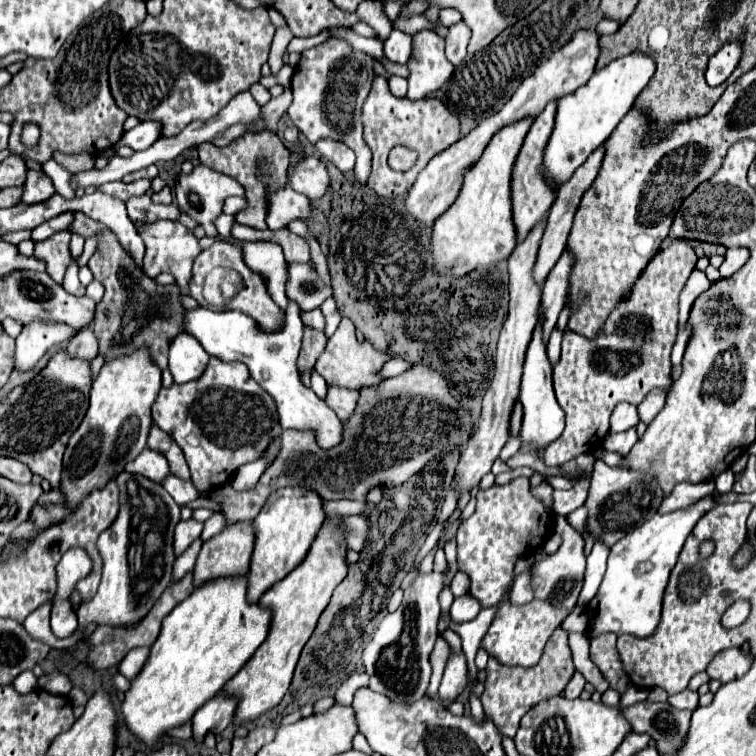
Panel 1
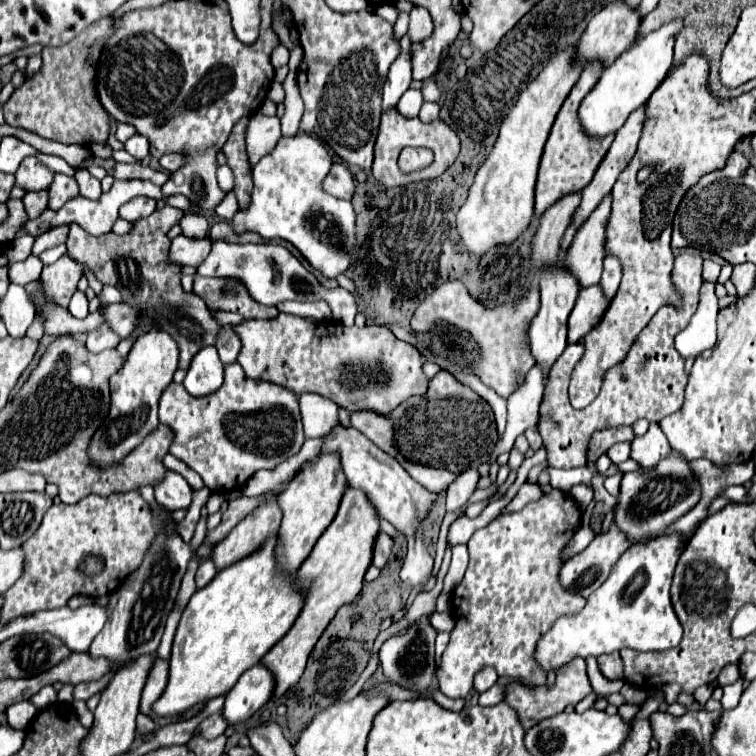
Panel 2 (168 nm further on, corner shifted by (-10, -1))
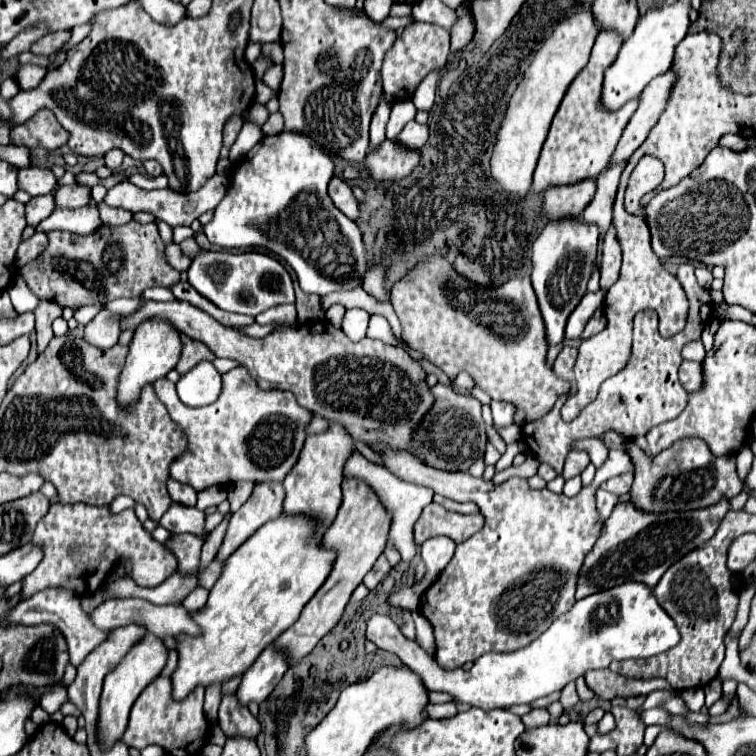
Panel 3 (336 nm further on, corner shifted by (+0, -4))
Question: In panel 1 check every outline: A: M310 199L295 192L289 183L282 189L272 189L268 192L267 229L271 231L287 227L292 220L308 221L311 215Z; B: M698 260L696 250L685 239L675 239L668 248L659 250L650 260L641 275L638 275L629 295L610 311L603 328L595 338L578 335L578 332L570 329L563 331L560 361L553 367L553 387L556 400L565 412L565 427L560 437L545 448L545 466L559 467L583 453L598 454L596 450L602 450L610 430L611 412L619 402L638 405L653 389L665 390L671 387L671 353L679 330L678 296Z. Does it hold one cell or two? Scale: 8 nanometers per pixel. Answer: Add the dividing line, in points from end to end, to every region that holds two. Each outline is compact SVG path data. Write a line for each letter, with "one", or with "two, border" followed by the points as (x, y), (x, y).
A: one
B: one

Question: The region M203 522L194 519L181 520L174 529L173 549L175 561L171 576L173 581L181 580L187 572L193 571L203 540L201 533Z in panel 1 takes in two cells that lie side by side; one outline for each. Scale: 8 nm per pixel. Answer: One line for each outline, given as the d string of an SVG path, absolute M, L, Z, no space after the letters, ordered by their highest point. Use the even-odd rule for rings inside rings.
M194 519L181 520L174 529L173 535L173 549L175 557L180 556L188 546L197 538L201 537L203 529L203 522L198 522Z
M197 538L180 556L175 557L171 576L173 581L181 580L187 572L193 571L203 540Z

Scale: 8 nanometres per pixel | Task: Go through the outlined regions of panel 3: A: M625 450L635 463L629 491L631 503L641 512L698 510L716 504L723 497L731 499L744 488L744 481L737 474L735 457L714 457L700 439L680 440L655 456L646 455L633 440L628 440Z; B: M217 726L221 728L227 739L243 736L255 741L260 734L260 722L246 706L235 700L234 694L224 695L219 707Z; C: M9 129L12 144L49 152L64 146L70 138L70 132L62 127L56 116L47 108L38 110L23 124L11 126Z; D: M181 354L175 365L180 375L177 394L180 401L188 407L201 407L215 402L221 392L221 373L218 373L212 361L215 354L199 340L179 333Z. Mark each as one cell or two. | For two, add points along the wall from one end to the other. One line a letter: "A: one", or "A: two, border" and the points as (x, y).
A: one
B: one
C: one
D: two, border (211, 361), (202, 359), (181, 375)

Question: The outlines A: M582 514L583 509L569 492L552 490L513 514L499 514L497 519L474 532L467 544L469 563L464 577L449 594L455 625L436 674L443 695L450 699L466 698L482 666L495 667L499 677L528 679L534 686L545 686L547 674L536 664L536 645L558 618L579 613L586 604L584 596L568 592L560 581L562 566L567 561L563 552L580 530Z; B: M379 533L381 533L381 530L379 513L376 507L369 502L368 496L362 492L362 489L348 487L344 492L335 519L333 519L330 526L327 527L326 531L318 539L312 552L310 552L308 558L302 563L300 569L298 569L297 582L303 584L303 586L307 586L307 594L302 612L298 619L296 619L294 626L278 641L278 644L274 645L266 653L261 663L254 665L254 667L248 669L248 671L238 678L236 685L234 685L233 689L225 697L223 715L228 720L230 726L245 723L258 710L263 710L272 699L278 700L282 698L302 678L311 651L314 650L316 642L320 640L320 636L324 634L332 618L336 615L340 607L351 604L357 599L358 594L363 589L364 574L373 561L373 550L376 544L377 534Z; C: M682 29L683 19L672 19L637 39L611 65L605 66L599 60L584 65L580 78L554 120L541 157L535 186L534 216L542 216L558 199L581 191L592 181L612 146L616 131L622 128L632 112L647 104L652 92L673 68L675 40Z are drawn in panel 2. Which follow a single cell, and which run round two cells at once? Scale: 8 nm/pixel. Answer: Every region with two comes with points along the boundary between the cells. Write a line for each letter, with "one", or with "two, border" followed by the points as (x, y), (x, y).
A: one
B: two, border (260, 663), (273, 674), (275, 679), (273, 698)
C: two, border (605, 66), (580, 102), (577, 117), (583, 129), (591, 136), (614, 134)

